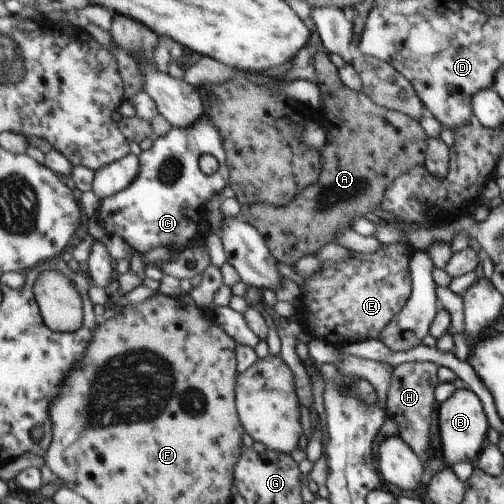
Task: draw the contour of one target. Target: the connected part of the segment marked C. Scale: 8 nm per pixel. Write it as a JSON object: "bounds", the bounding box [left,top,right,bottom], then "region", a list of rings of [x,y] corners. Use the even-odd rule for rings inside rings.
{"bounds":[95,114,229,254],"region":[[[203,114],[203,116],[199,120],[196,120],[189,128],[167,127],[165,133],[160,137],[153,136],[151,146],[149,146],[146,151],[141,151],[136,157],[138,158],[138,171],[136,177],[125,188],[122,188],[120,191],[114,192],[112,195],[106,196],[99,201],[95,215],[102,221],[106,234],[119,237],[124,243],[127,243],[132,249],[135,249],[136,252],[140,254],[151,250],[151,248],[157,248],[157,246],[185,249],[185,246],[189,246],[191,240],[195,240],[197,236],[204,236],[205,240],[205,236],[209,234],[209,231],[207,222],[205,222],[205,218],[203,218],[203,214],[205,214],[205,206],[203,206],[203,204],[205,204],[213,194],[217,194],[219,190],[226,188],[229,183],[229,168],[226,166],[225,148],[217,126]],[[202,154],[211,154],[218,162],[218,168],[212,174],[205,175],[204,173],[201,173],[201,170],[197,166],[197,159]]]}

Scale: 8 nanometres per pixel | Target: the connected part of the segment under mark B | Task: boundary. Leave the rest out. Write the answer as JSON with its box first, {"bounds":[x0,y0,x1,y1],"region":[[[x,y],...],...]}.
{"bounds":[437,389,489,466],"region":[[[455,389],[454,393],[438,404],[437,424],[440,438],[441,456],[447,466],[455,462],[469,462],[473,465],[483,445],[486,443],[489,421],[479,397],[469,389]]]}

